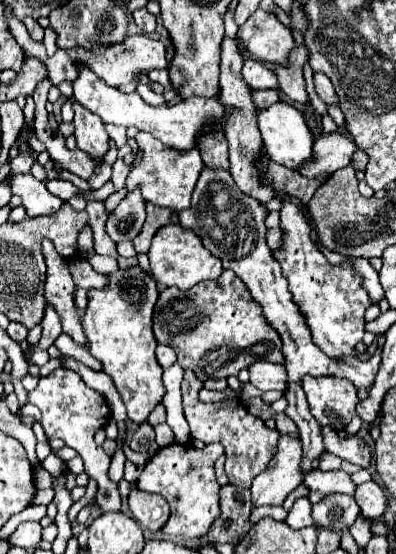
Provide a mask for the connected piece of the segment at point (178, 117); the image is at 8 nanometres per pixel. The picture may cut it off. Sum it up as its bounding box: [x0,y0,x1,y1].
[74,70,226,152]

